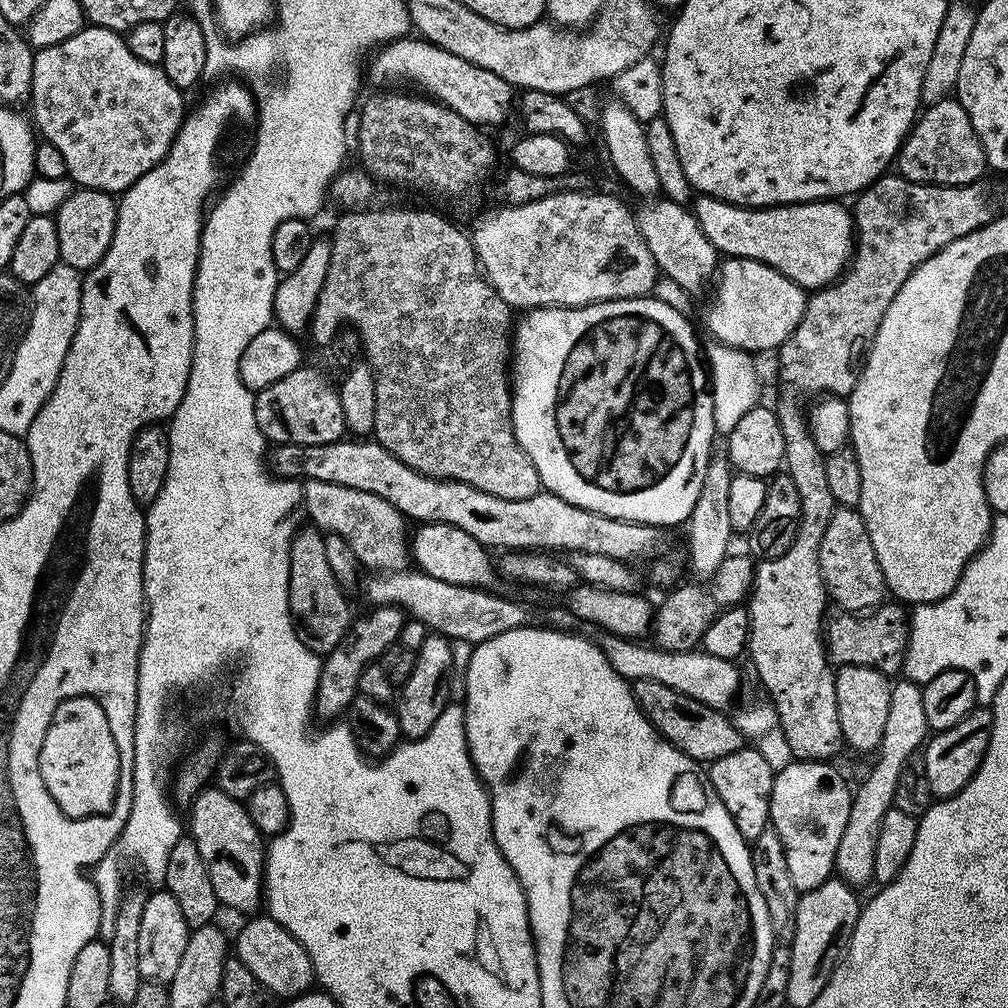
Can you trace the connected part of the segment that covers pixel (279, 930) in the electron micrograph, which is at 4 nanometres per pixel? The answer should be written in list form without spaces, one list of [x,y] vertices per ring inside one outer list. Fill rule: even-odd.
[[[256,914],[245,920],[248,921],[241,926],[236,942],[234,938],[235,959],[240,960],[242,966],[246,966],[246,970],[250,970],[250,974],[254,974],[254,978],[258,978],[258,982],[262,982],[262,986],[277,998],[302,996],[309,991],[316,975],[310,954],[306,954],[302,942],[267,914]]]

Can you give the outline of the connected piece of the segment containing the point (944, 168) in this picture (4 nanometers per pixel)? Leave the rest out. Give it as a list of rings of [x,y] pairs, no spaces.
[[[949,96],[927,105],[897,153],[897,166],[899,175],[919,184],[960,187],[977,183],[983,177],[988,168],[985,151],[960,100]]]

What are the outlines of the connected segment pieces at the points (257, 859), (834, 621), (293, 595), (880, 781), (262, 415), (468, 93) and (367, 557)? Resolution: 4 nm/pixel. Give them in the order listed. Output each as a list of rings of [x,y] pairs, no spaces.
[[[208,786],[196,795],[190,811],[192,817],[186,824],[192,827],[190,835],[198,846],[198,854],[202,854],[202,862],[206,862],[210,883],[221,905],[236,912],[248,912],[244,914],[255,913],[259,909],[256,907],[262,904],[266,840],[254,822],[250,822],[247,807],[241,801],[227,797],[217,786]]]
[[[885,602],[880,607],[871,609],[867,614],[833,611],[827,617],[822,635],[828,649],[829,661],[833,665],[853,664],[873,668],[885,674],[893,674],[892,672],[899,673],[904,667],[909,627],[910,616],[905,605],[900,602]]]
[[[301,527],[292,537],[290,546],[290,582],[288,583],[288,608],[292,611],[292,623],[296,625],[298,638],[317,654],[335,650],[338,642],[348,633],[350,615],[345,590],[326,562],[324,537],[315,527]]]
[[[907,678],[901,681],[901,684],[896,682],[892,686],[890,714],[886,718],[886,730],[882,734],[882,742],[875,757],[876,765],[869,770],[864,785],[853,791],[850,818],[846,822],[846,830],[842,830],[842,842],[838,842],[835,875],[857,890],[863,890],[868,883],[870,885],[873,883],[874,849],[878,846],[878,826],[882,826],[882,818],[886,818],[886,810],[894,806],[892,799],[894,790],[898,786],[898,774],[902,774],[908,759],[921,751],[930,732],[926,722],[926,710],[922,710],[921,685],[914,684]]]
[[[301,366],[296,368],[286,378],[278,378],[274,386],[266,386],[255,393],[254,418],[258,418],[258,430],[262,430],[265,441],[273,445],[282,444],[329,444],[345,435],[342,402],[337,385],[331,384],[316,368]]]
[[[423,38],[412,39],[393,40],[373,55],[377,56],[372,60],[372,80],[380,84],[376,86],[413,84],[413,89],[440,101],[477,126],[500,124],[507,118],[514,95],[512,85],[498,78],[498,74],[490,74],[490,70],[482,70],[482,66],[474,66]]]
[[[317,479],[307,480],[303,483],[304,510],[312,518],[311,523],[321,531],[334,532],[348,542],[355,554],[357,563],[361,567],[370,568],[372,572],[385,572],[393,570],[406,570],[410,564],[410,534],[406,532],[407,519],[396,507],[390,505],[385,499],[379,498],[369,491],[355,490],[348,486],[337,486],[333,483],[318,482]]]

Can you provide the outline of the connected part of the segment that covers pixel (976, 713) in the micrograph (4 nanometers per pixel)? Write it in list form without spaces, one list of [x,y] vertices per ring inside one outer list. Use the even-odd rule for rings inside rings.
[[[977,706],[972,709],[970,714],[966,714],[966,718],[962,718],[962,722],[958,722],[958,726],[950,726],[950,730],[935,733],[927,741],[922,755],[926,770],[926,782],[930,782],[933,797],[956,796],[964,789],[966,782],[970,782],[970,778],[974,778],[988,749],[991,733],[991,707]]]

